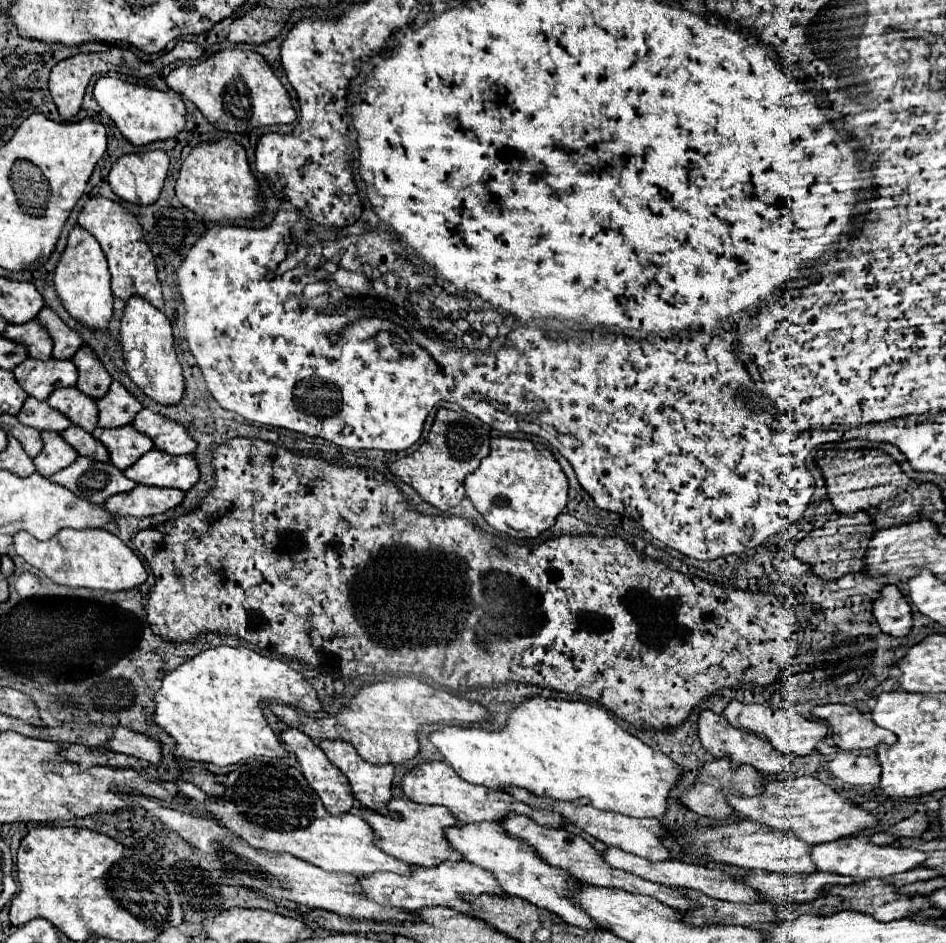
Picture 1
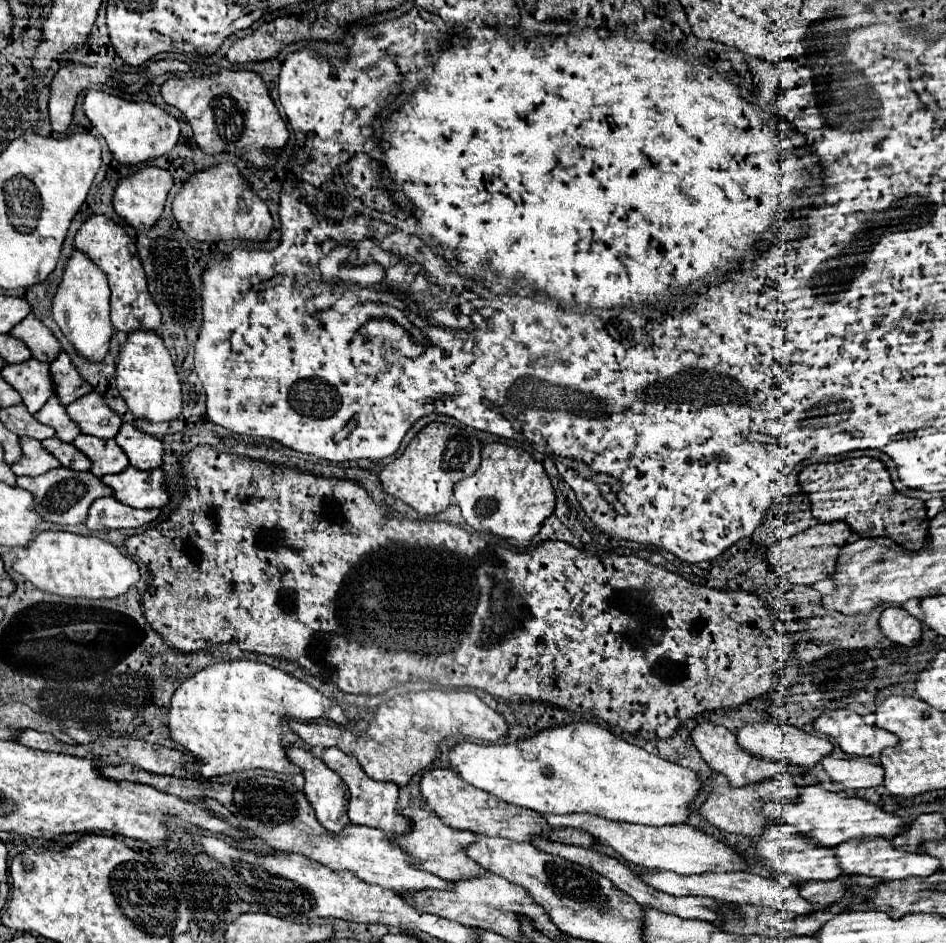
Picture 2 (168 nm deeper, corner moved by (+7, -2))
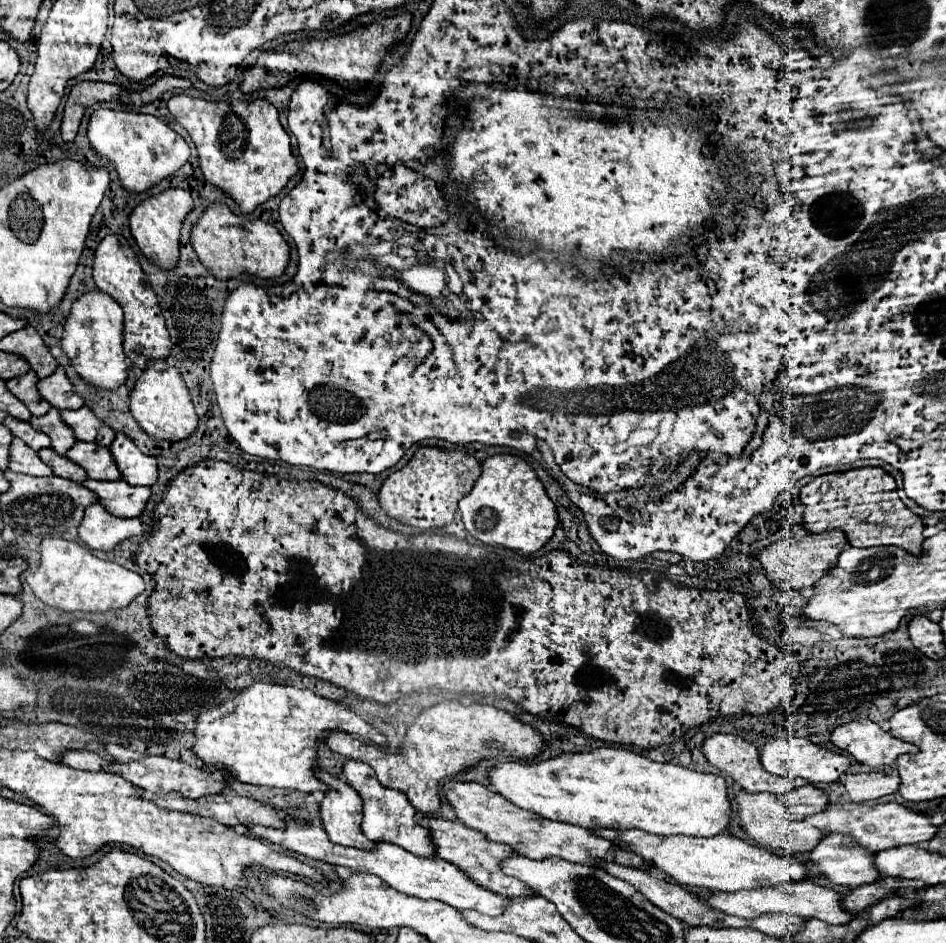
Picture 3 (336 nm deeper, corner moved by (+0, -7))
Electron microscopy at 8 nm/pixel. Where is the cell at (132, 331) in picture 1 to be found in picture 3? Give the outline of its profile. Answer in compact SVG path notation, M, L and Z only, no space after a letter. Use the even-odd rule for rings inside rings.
M150 360L142 370L130 392L130 412L146 434L170 442L188 438L190 434L194 434L198 424L188 388L176 366L172 366L168 360Z

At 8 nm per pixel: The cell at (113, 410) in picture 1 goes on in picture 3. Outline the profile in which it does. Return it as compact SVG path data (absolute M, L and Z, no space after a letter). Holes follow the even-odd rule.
M82 406L82 408L76 410L76 412L64 410L60 416L62 416L62 420L74 430L74 434L76 434L78 440L96 442L96 444L102 444L102 446L110 446L110 444L114 442L116 432L114 432L110 426L106 426L106 424L92 412L92 408L88 408L88 406Z

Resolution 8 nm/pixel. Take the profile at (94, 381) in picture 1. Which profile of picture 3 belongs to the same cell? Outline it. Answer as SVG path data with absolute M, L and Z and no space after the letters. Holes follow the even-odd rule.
M62 366L56 368L54 374L38 382L38 390L44 400L48 400L58 410L78 410L84 406L82 396L74 390Z

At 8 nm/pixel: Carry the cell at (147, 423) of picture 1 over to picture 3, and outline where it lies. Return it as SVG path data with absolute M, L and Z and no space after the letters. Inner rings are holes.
M118 432L112 446L112 456L122 472L122 478L132 486L152 486L158 480L158 464L154 456L140 452L136 442L126 434Z

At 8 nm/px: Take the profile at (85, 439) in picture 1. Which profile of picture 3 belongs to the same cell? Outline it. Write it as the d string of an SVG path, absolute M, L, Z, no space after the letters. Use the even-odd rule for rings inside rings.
M52 448L40 450L38 456L40 456L48 466L52 466L52 470L54 470L56 476L62 476L62 478L68 478L68 480L74 480L74 482L84 482L84 480L88 478L88 474L86 474L84 468L80 468L78 464L74 464L74 462L68 460L66 456L56 454Z

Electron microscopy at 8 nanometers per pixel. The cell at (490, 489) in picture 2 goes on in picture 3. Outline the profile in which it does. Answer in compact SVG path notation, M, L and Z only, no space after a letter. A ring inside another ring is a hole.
M494 454L482 462L482 474L474 490L460 498L458 508L466 530L482 544L502 546L521 555L532 555L554 534L558 512L548 498L544 484L538 480L534 468L516 454Z

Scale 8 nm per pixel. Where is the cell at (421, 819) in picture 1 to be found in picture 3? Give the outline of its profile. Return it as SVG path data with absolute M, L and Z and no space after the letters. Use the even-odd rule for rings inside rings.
M420 816L418 824L424 826L424 828L428 828L432 832L432 842L436 846L434 856L442 858L442 860L446 860L450 864L454 864L458 870L462 870L478 886L482 886L486 890L492 890L496 894L502 894L502 896L532 896L534 894L534 892L528 890L528 886L524 886L524 882L520 882L518 878L506 876L500 870L500 860L504 860L506 854L512 854L510 846L488 842L484 838L484 834L480 834L478 830L472 830L472 828L464 826L458 820L450 822L450 820L442 820L438 816Z

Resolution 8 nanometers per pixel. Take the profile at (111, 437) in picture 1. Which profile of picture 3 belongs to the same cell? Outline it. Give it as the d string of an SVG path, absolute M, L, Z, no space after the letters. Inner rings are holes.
M78 440L68 450L66 456L72 462L80 464L88 472L88 478L94 478L94 480L120 480L122 478L110 448L100 446L96 442L80 442Z

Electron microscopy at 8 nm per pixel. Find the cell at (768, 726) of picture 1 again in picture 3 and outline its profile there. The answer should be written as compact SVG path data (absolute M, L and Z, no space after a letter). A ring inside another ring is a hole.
M778 738L778 740L766 742L760 748L760 762L768 772L772 772L776 776L790 776L790 778L802 776L810 784L836 782L838 776L844 774L850 766L850 758L846 758L842 754L836 754L828 748L822 748L818 744L812 744L806 738Z

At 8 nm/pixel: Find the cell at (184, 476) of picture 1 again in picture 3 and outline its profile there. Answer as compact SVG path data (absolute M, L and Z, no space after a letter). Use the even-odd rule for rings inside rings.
M86 480L86 488L92 488L92 492L98 494L98 500L102 506L108 508L108 512L120 516L120 518L134 518L140 516L148 504L148 498L152 494L152 488L148 486L130 486L126 480L114 480L114 482L98 482L98 480Z

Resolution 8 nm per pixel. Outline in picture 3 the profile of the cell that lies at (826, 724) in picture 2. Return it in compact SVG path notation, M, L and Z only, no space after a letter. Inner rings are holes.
M852 720L832 730L832 744L850 752L860 764L894 764L900 754L916 754L918 746L894 738L870 720Z

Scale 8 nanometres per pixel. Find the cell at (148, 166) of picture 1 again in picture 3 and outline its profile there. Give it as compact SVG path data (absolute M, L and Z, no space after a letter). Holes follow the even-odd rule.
M168 188L160 194L148 196L142 200L130 214L130 232L136 238L142 254L150 258L156 266L166 268L172 266L178 258L178 242L180 242L180 226L186 214L192 210L194 202L190 198L190 192L184 188Z

